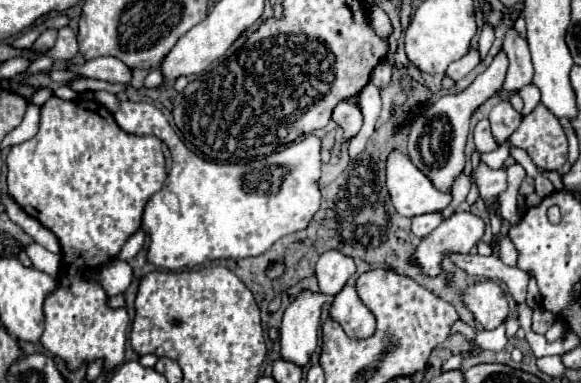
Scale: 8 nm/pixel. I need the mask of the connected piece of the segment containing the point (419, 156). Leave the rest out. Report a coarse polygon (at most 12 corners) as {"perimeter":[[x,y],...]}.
{"perimeter":[[500,50],[464,92],[424,108],[408,156],[438,190],[464,170],[472,112],[504,82]]}

